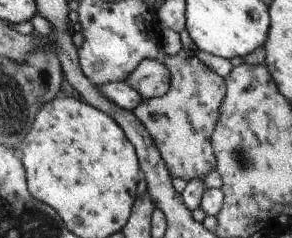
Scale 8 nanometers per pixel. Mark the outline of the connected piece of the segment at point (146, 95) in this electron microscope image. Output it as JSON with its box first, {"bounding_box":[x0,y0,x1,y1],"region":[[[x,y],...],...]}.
{"bounding_box":[126,59,170,100],"region":[[[161,59],[143,60],[126,80],[144,100],[163,96],[169,90],[170,82],[169,71]]]}

